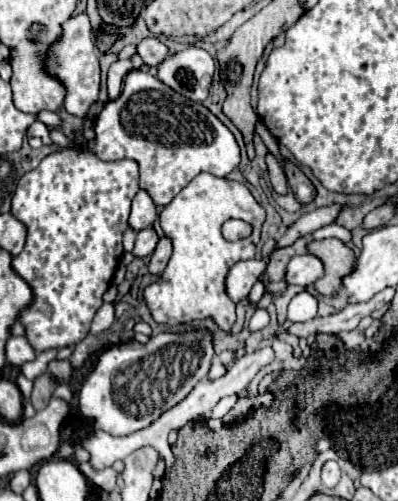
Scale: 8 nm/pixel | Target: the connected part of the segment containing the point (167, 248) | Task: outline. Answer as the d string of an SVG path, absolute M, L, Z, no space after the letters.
M163 236L163 238L159 240L159 244L157 244L153 256L151 256L149 266L147 266L147 268L149 268L149 274L161 274L161 272L165 270L167 262L169 262L169 258L171 258L171 240Z

